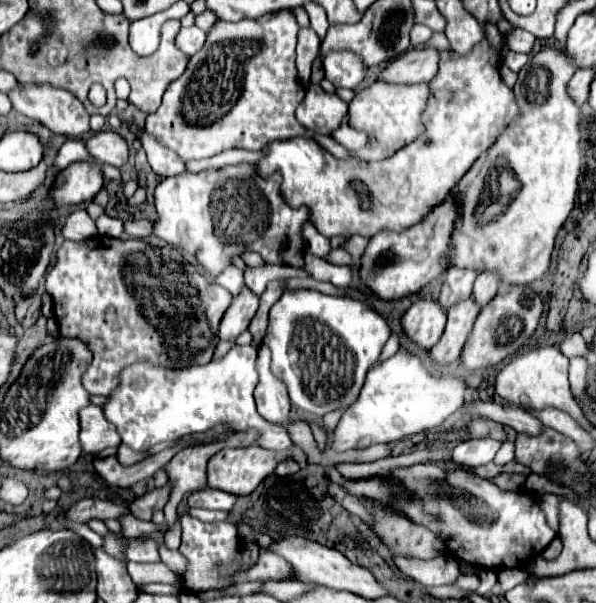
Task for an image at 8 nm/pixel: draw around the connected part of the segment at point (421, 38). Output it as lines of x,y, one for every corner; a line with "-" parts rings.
416,24
416,26
410,30
410,44
412,44
412,46
422,44
422,42
426,42
430,36
432,36
432,34
430,34
430,28

